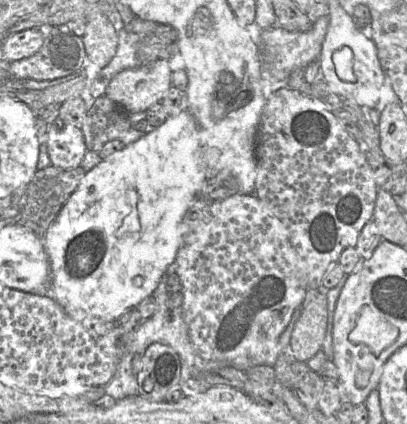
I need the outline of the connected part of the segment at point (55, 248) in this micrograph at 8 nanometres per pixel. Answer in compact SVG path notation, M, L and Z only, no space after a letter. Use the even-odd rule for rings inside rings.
M187 109L176 116L169 116L160 127L144 133L137 141L102 160L85 173L42 239L50 265L50 280L47 286L49 294L71 318L77 321L82 321L85 318L116 321L127 310L136 308L140 302L153 294L162 276L174 263L183 243L183 238L180 235L183 216L196 198L204 196L204 186L207 180L207 169L203 163L202 133L195 118Z

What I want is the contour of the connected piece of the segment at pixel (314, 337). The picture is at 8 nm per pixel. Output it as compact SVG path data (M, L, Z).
M324 295L312 299L301 309L290 339L292 352L297 360L308 361L322 349L327 323L327 302Z

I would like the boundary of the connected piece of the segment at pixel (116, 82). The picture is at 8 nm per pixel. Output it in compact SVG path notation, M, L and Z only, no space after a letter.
M159 59L150 65L122 70L108 83L105 94L127 113L146 111L172 86L169 61Z

